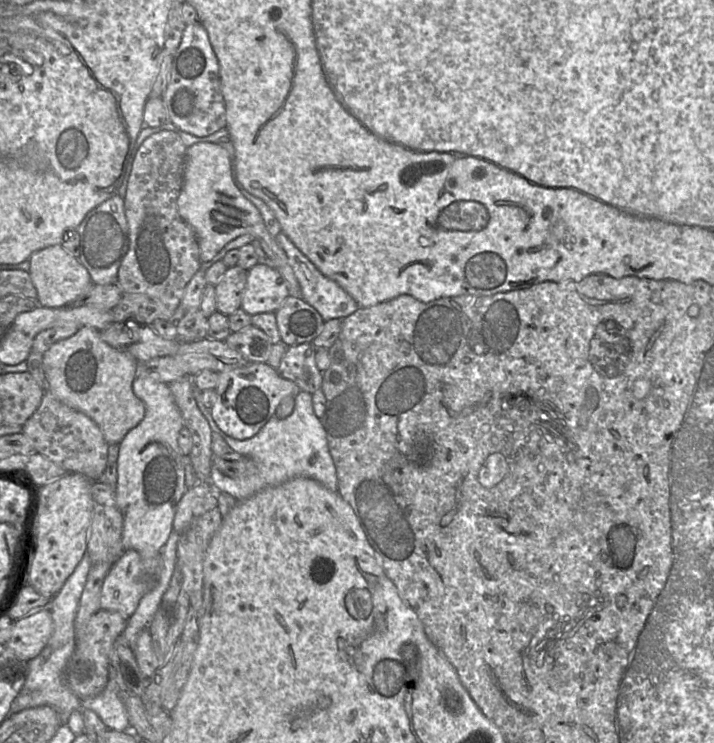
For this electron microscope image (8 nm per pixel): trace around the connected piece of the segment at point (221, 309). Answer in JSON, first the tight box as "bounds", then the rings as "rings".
{"bounds":[215,266,247,316],"rings":[[[239,266],[227,268],[220,282],[215,285],[217,312],[229,316],[241,307],[247,271]]]}

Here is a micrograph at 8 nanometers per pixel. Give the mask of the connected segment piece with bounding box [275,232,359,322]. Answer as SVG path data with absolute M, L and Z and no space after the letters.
M283 232L275 238L278 245L285 251L294 275L299 282L301 287L300 298L315 308L325 322L331 319L344 319L359 308L356 301L335 281L323 275Z

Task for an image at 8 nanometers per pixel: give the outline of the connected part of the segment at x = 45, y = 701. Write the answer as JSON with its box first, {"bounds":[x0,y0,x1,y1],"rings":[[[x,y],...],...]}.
{"bounds":[11,554,92,724],"rings":[[[85,554],[74,572],[65,581],[61,590],[50,600],[49,609],[53,620],[52,635],[41,653],[28,661],[25,683],[21,693],[12,704],[11,713],[38,706],[50,706],[57,712],[60,724],[66,724],[73,711],[86,708],[84,702],[68,687],[63,678],[63,671],[76,646],[74,621],[91,567],[92,562],[89,556]]]}

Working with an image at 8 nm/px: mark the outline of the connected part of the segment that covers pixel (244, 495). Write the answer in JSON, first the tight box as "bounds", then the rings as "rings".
{"bounds":[194,389,337,501],"rings":[[[194,389],[194,397],[201,413],[209,422],[212,434],[221,437],[233,452],[248,456],[256,463],[256,473],[244,478],[229,478],[211,466],[209,481],[218,492],[227,493],[241,501],[295,477],[307,477],[331,491],[337,491],[335,466],[329,453],[326,432],[313,411],[312,394],[299,392],[294,397],[293,412],[288,417],[279,419],[273,416],[257,434],[246,440],[237,440],[225,435],[214,423],[210,409],[203,406],[199,390]]]}

